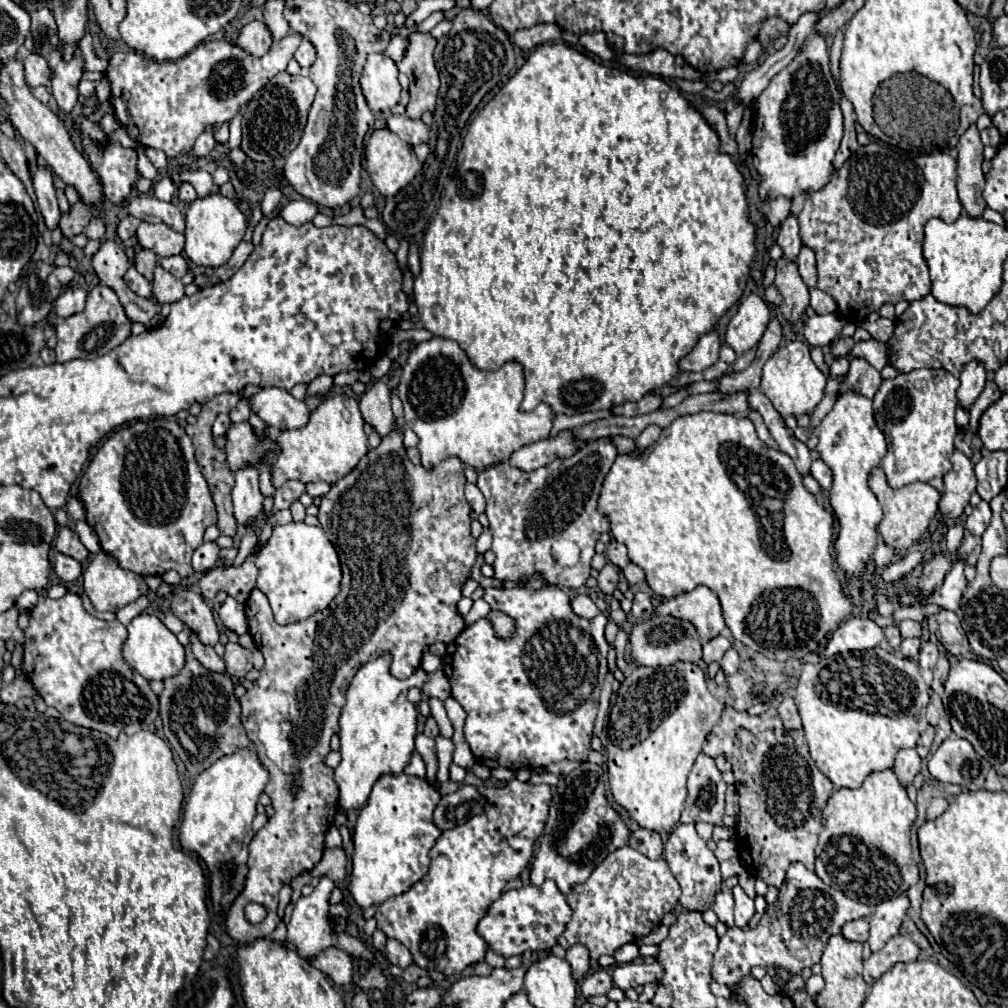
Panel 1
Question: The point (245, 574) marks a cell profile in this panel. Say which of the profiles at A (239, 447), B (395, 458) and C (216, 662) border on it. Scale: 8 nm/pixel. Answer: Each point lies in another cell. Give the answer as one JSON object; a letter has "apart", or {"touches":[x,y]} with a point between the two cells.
{"A":"apart","B":{"touches":[249,595]},"C":"apart"}

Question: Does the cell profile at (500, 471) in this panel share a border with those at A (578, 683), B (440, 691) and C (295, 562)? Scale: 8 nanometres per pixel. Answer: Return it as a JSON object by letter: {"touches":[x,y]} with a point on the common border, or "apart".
{"A":{"touches":[545,580]},"B":"apart","C":"apart"}

